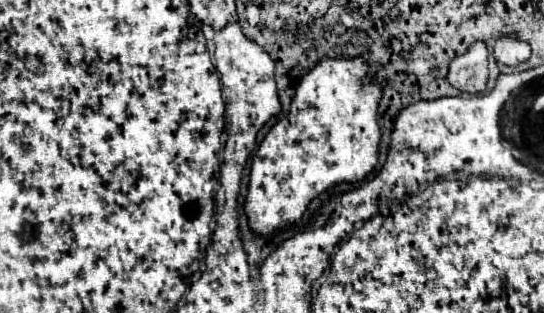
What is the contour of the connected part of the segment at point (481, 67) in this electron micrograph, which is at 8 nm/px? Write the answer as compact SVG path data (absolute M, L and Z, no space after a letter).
M476 42L466 54L452 60L448 80L454 88L466 94L480 94L488 82L488 48L484 42Z

